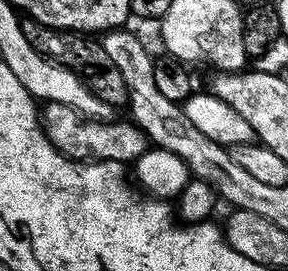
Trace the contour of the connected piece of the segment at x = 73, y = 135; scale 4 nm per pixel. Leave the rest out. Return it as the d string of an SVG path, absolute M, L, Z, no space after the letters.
M49 101L41 110L43 132L53 145L74 160L99 159L133 163L148 148L148 138L141 129L129 120L116 121L84 118L76 108L62 102Z

